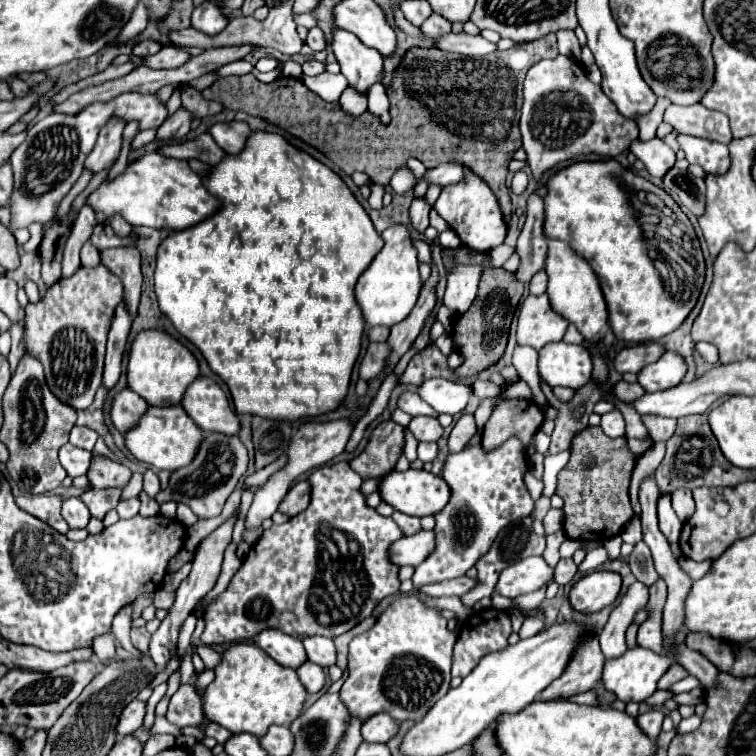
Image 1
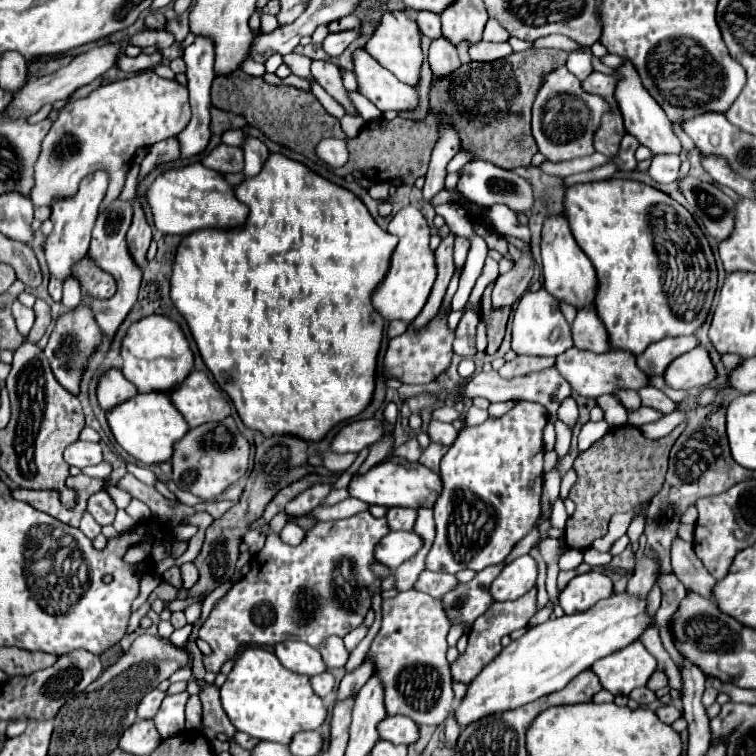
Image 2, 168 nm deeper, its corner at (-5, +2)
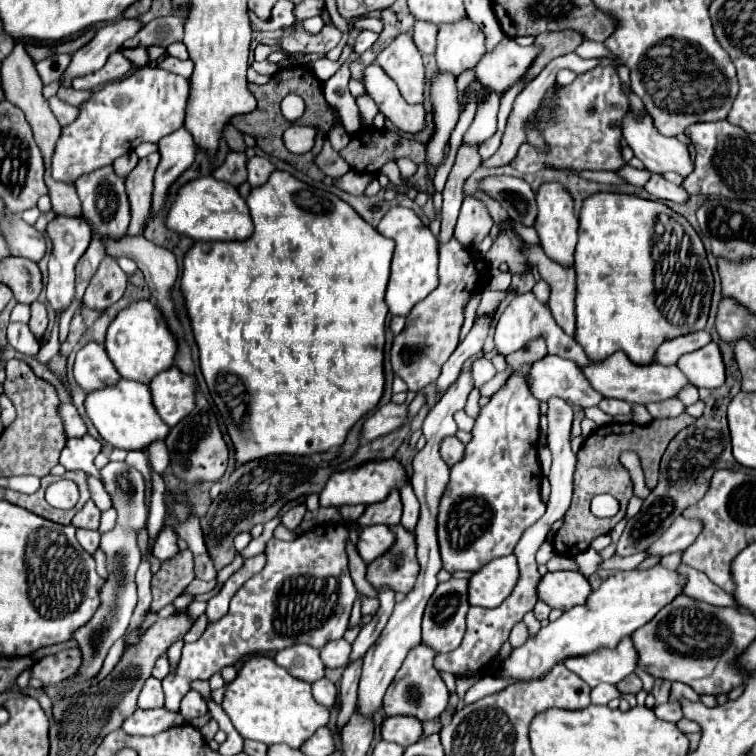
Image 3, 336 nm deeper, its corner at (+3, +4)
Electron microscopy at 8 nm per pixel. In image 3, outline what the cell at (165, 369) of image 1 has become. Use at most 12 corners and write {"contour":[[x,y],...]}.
{"contour":[[149,300],[121,310],[105,350],[123,378],[149,384],[177,340]]}

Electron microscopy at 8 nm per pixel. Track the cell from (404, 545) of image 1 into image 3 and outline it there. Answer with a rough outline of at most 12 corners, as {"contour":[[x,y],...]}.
{"contour":[[369,526],[359,536],[357,552],[369,564],[393,548],[389,526]]}

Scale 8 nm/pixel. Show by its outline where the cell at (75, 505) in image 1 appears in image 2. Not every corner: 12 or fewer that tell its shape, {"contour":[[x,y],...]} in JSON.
{"contour":[[89,512],[81,518],[81,532],[95,540],[101,526]]}

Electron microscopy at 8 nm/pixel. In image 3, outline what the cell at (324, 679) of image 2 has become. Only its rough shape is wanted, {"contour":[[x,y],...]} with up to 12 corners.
{"contour":[[327,678],[311,682],[313,698],[331,708],[337,688]]}

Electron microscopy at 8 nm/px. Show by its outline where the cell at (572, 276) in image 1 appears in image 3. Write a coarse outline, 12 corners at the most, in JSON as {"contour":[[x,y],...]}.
{"contour":[[555,182],[537,190],[535,230],[543,252],[573,266],[577,216]]}

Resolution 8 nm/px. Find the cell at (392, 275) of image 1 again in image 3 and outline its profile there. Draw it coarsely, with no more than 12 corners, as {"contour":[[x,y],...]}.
{"contour":[[393,206],[377,226],[395,240],[385,302],[407,316],[437,286],[437,236]]}

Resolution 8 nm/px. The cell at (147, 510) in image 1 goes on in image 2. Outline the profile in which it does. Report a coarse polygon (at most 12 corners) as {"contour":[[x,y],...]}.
{"contour":[[128,463],[127,471],[145,484],[155,485],[156,475],[149,468]]}

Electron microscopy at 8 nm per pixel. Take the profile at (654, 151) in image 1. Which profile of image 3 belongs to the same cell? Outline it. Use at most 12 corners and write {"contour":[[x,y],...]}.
{"contour":[[649,172],[645,190],[655,198],[685,202],[687,192]]}

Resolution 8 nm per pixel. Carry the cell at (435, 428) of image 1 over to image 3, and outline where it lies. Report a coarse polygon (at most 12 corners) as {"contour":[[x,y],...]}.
{"contour":[[457,436],[441,442],[441,458],[449,466],[461,460],[463,444]]}

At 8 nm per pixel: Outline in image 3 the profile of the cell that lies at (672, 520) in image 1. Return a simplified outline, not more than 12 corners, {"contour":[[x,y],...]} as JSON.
{"contour":[[679,564],[683,594],[713,604],[737,606],[703,572]]}

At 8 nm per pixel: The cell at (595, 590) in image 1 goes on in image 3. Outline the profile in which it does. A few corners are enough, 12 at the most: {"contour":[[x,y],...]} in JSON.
{"contour":[[547,572],[539,600],[557,610],[583,604],[581,572]]}

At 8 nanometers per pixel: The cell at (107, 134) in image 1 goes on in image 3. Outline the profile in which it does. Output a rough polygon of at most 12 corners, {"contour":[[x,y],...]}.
{"contour":[[55,216],[47,224],[53,242],[47,300],[69,308],[75,264],[91,240],[81,218]]}

